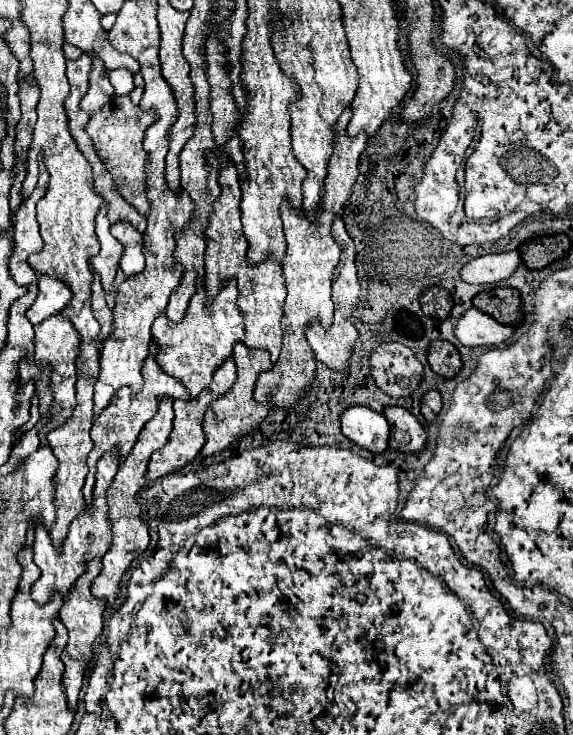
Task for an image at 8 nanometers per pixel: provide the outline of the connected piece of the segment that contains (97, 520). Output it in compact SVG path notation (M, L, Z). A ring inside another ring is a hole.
M103 456L103 460L99 460L99 464L97 464L97 484L95 484L95 508L91 508L91 512L85 510L83 516L77 516L77 520L71 522L69 534L67 534L67 538L63 542L63 550L61 552L53 550L49 532L41 532L41 528L37 526L33 554L35 554L35 564L41 570L41 576L31 588L31 596L33 596L35 604L43 606L43 604L51 602L53 594L61 594L63 598L67 598L69 592L73 590L77 578L85 572L87 562L91 562L93 558L103 558L107 554L107 550L111 548L113 532L111 532L111 520L109 520L107 488L111 486L117 468L119 466L115 464L115 456Z

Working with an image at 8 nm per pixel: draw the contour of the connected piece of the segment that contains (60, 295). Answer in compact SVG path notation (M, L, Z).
M39 274L37 286L39 286L37 298L27 310L27 318L31 324L39 324L47 316L59 314L71 302L71 296L73 296L71 288L63 280L57 280L55 276Z

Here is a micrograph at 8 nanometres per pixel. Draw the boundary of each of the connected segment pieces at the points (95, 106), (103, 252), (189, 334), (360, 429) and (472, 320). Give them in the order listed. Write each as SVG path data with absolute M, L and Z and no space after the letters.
M93 56L93 64L95 64L95 68L91 70L91 88L87 90L87 96L83 96L83 100L81 100L81 108L87 114L95 114L115 96L115 90L105 74L103 62L97 56Z
M105 200L101 204L101 208L99 208L99 212L97 212L97 218L95 218L95 224L97 224L95 232L97 232L101 250L99 250L97 256L91 258L91 266L99 272L103 288L105 288L105 294L109 294L111 288L113 288L113 282L115 282L115 276L117 276L117 268L119 268L119 260L123 256L123 244L119 244L119 240L113 238L111 232L109 232L111 222L107 218L107 210L109 210L109 204Z
M229 280L227 286L215 296L215 300L205 298L205 284L199 284L199 296L191 300L191 312L183 324L167 324L167 316L159 316L151 328L151 340L157 344L155 362L161 370L177 378L195 400L203 388L213 380L215 370L233 356L233 346L245 340L245 320L237 306L237 284Z
M353 406L343 412L341 430L349 440L373 454L381 454L389 448L389 424L383 414L371 408Z
M469 308L455 326L455 336L463 346L497 346L511 338L511 334L511 326L499 324L477 308Z

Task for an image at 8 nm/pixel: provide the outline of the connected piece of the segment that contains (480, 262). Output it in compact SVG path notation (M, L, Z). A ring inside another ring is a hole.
M503 252L503 254L487 254L471 260L463 266L461 278L469 284L495 284L507 280L521 264L521 254Z

